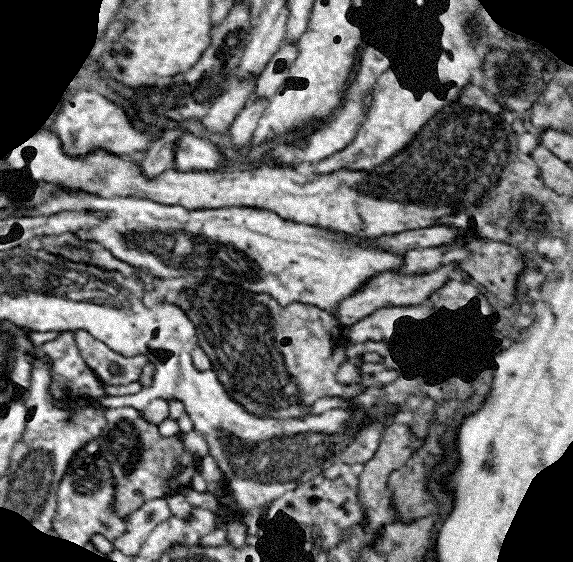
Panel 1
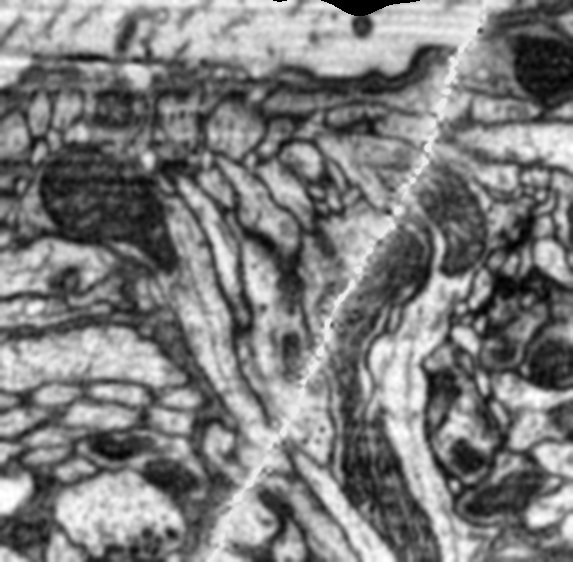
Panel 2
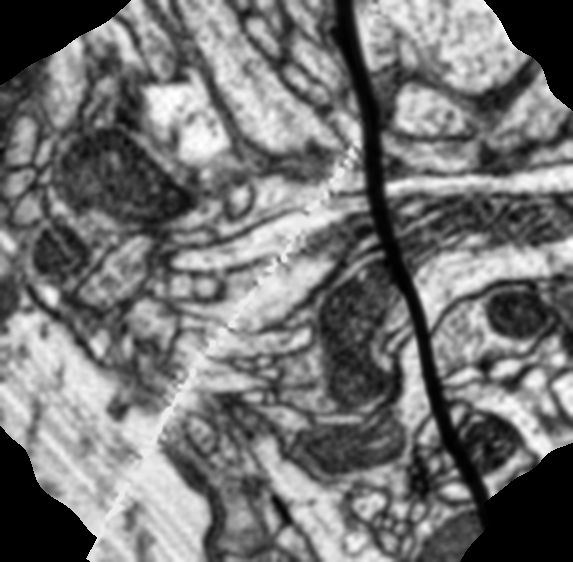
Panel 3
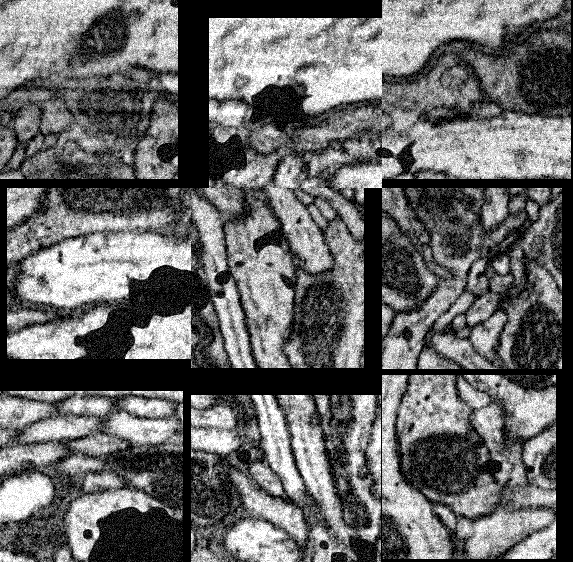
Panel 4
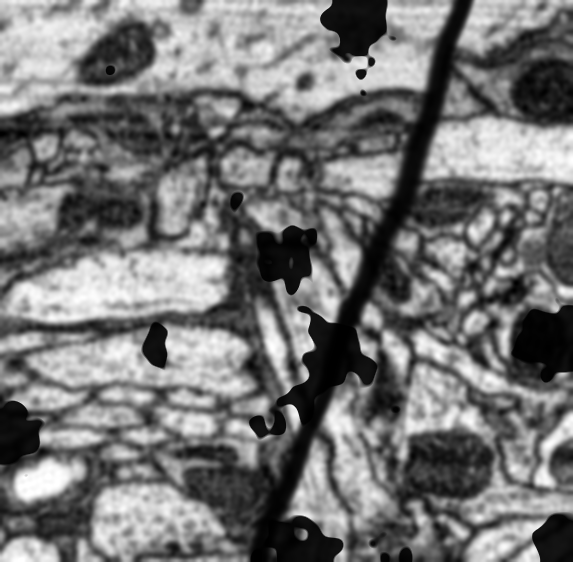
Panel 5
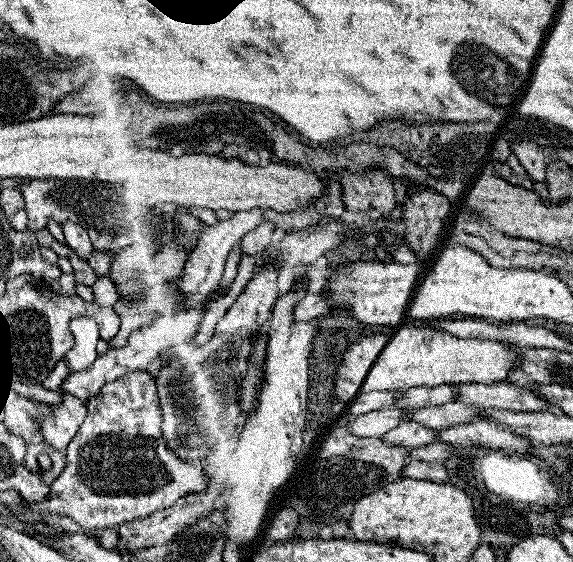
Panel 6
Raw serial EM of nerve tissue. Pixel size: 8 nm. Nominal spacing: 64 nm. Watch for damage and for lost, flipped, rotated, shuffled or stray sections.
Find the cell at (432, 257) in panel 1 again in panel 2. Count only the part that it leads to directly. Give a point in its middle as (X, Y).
(216, 187)

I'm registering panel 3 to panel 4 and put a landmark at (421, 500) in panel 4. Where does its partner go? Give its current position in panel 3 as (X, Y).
(532, 270)

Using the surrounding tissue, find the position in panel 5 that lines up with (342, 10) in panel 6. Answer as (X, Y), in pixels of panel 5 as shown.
(266, 1)

